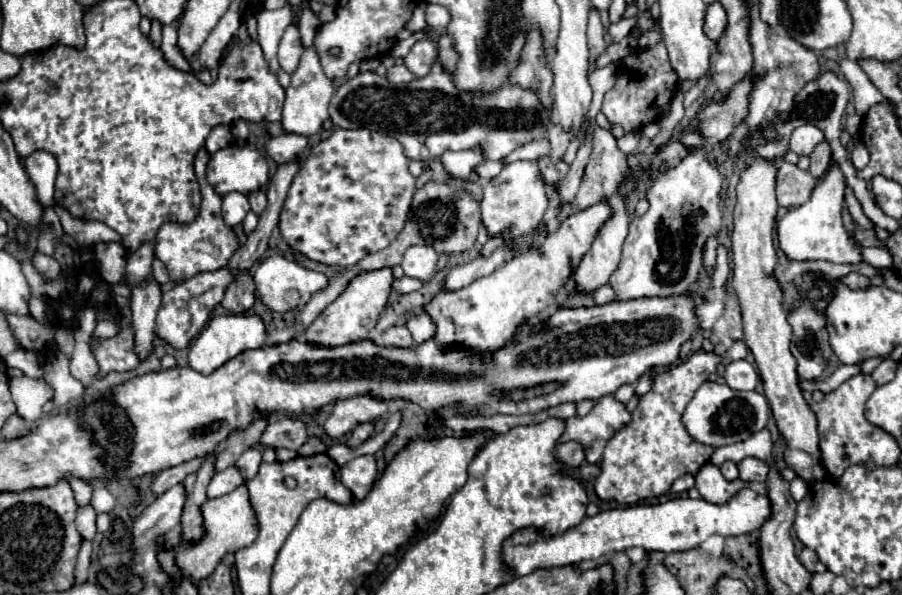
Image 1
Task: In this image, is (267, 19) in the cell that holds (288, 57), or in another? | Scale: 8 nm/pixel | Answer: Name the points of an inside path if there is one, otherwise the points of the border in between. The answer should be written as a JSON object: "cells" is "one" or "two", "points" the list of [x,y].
{"cells":"two","points":[[281,69],[281,66],[279,65],[277,59],[279,43],[282,39],[282,36],[284,35],[284,30],[290,24],[296,22]]}

